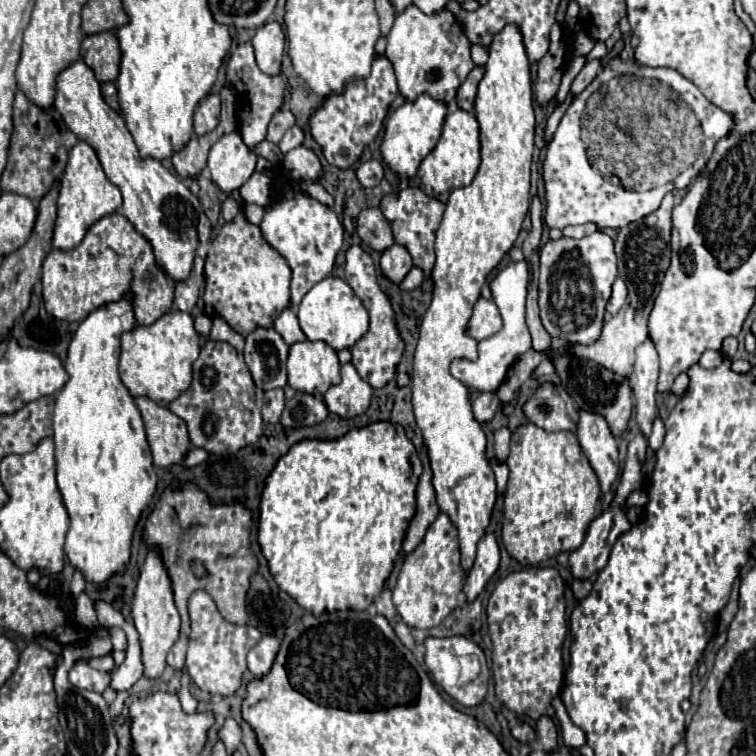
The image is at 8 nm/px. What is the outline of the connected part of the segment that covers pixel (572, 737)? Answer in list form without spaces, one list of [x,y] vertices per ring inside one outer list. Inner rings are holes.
[[[560,696],[554,698],[552,706],[556,708],[556,718],[558,718],[560,724],[562,724],[564,744],[566,744],[568,748],[580,748],[580,746],[586,742],[586,736],[584,736],[584,732],[582,732],[580,728],[576,728],[576,726],[570,722],[570,718],[568,718],[568,714],[566,714],[566,708],[564,708],[564,704],[562,704],[562,700],[560,700]]]

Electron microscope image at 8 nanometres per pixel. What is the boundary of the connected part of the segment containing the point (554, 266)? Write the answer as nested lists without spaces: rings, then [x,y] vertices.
[[[596,230],[580,240],[560,238],[550,240],[540,250],[540,318],[550,336],[566,342],[592,344],[604,324],[604,306],[610,298],[612,282],[616,280],[614,242],[608,234]]]

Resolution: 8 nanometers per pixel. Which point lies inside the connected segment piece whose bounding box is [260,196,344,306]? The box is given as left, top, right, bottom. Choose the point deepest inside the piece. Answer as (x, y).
(307, 234)

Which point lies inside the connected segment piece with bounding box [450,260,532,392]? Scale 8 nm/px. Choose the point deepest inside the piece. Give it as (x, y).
(496, 354)

